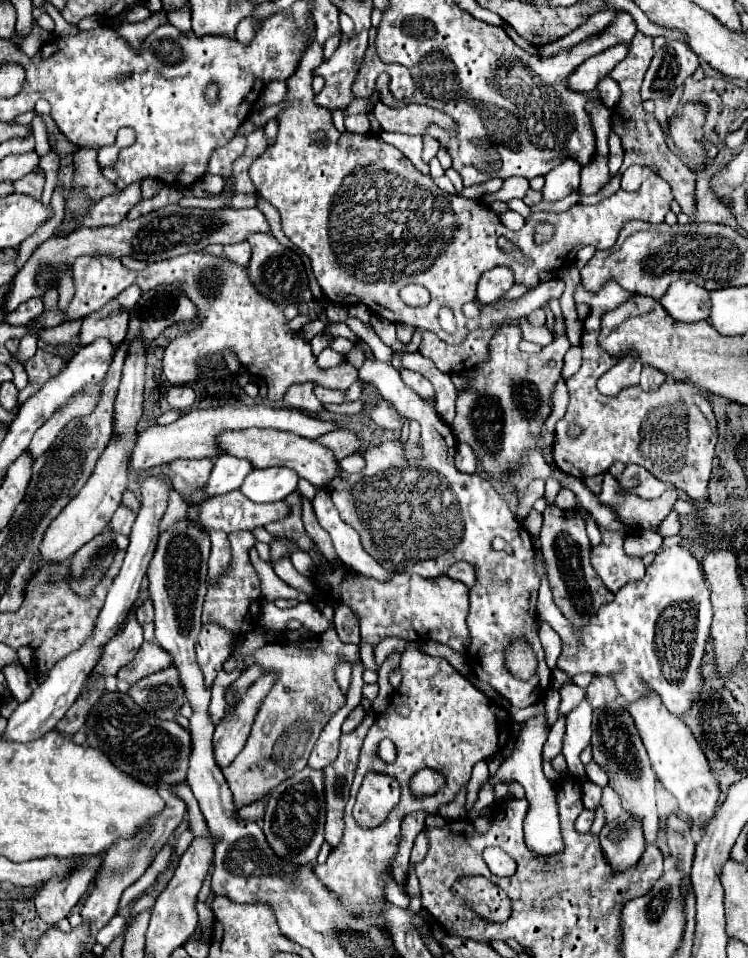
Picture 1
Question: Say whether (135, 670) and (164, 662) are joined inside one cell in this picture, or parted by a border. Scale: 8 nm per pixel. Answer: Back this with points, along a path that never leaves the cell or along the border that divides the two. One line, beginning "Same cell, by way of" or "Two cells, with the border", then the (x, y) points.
Same cell, by way of (149, 660)

